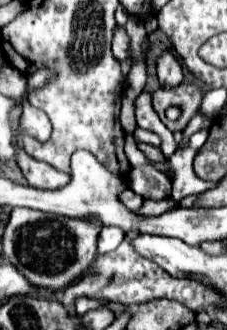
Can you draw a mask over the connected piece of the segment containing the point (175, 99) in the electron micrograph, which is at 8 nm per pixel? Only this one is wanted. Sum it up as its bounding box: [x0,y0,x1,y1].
[153,83,203,131]

